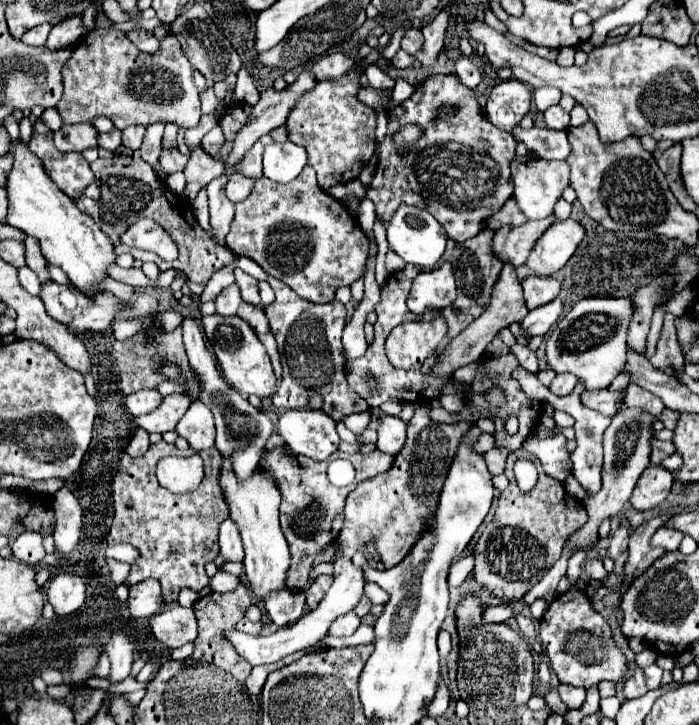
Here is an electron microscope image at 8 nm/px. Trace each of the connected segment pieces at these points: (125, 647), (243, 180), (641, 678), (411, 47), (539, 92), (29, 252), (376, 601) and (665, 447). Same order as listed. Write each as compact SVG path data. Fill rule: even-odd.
M115 633L109 643L107 643L107 655L111 661L111 671L109 671L109 681L119 683L125 677L131 675L131 663L133 663L133 643L127 635Z
M233 173L229 175L229 181L225 183L225 195L229 201L233 203L239 203L243 201L253 189L253 179L249 177L243 177L241 173Z
M633 665L625 683L623 683L623 693L627 699L637 699L639 695L645 695L649 689L647 689L647 677L643 673L641 667Z
M407 29L403 41L401 41L401 49L407 51L409 55L415 55L419 53L419 49L423 47L423 35L421 35L421 29Z
M539 87L539 89L533 89L533 101L535 101L537 111L545 111L547 107L559 103L559 99L561 99L561 91L555 89L555 87Z
M25 237L25 261L27 265L39 275L41 281L49 279L49 273L47 273L47 263L43 261L43 255L39 251L39 241L35 241L35 237Z
M375 583L365 585L365 597L371 601L371 605L383 605L387 601L387 593Z
M653 439L653 441L651 441L651 465L661 465L661 461L663 461L665 457L669 457L673 451L675 451L675 447L673 447L671 441Z

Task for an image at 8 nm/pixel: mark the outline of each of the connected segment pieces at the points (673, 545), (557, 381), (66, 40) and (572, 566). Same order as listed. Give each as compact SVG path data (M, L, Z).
M657 529L651 537L651 545L653 547L663 547L665 551L673 551L679 547L683 539L683 533L677 533L677 531L671 531L671 529Z
M557 375L557 377L553 379L553 383L549 385L549 389L551 389L551 393L555 393L555 395L559 395L559 397L565 397L565 395L569 395L569 393L575 389L575 385L577 385L577 377Z
M75 15L75 17L69 17L67 21L61 21L59 25L51 29L45 47L51 51L57 51L83 39L85 35L87 35L87 29L81 25L81 15Z
M577 551L571 559L569 559L569 569L567 569L567 577L571 581L575 581L579 577L579 571L581 571L581 561L587 559L587 553L585 551Z

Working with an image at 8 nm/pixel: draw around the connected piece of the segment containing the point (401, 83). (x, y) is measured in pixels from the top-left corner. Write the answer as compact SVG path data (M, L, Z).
M397 79L391 95L392 105L400 105L408 99L414 91L414 87L403 79Z

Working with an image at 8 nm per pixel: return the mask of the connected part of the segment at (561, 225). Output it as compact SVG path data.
M567 219L551 225L535 243L527 265L535 275L553 275L577 251L585 237L585 227L579 221Z

